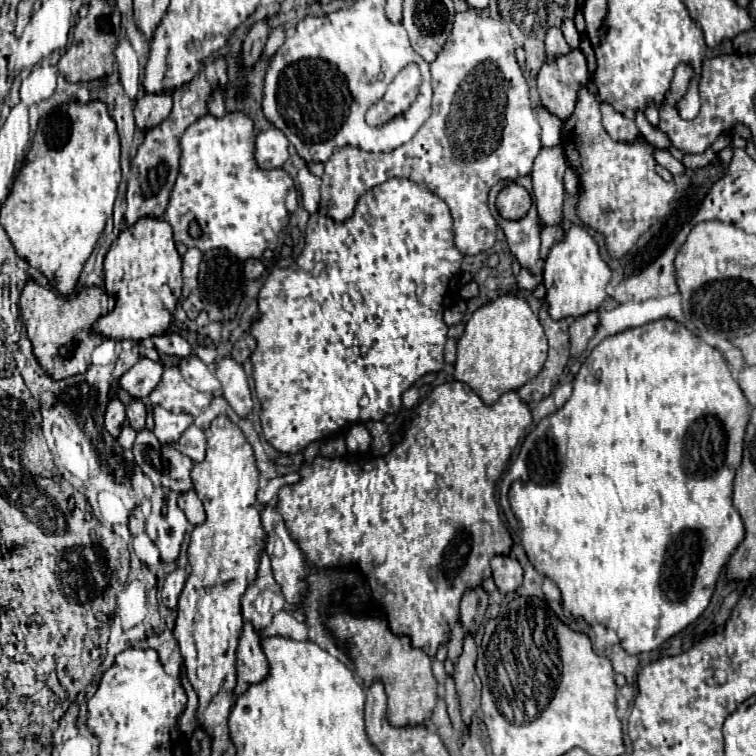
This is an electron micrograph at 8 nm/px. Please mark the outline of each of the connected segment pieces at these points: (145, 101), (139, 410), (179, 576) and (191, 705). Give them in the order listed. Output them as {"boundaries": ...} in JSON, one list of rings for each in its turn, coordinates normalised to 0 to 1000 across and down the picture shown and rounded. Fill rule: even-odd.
{"boundaries":[[[[190,124],[177,135],[177,156],[183,172],[201,172],[228,148],[225,124]]],[[[175,526],[172,534],[167,537],[167,553],[172,558],[172,563],[183,571],[190,566],[190,556],[193,556],[193,537],[185,526]]],[[[233,751],[230,757],[222,759],[222,765],[217,767],[217,778],[214,778],[214,796],[225,804],[233,807],[235,799],[235,788],[241,783],[241,775],[246,770],[246,757],[243,751]]],[[[241,881],[241,889],[238,889],[238,902],[241,902],[241,910],[243,910],[246,921],[249,921],[249,931],[246,931],[243,942],[241,942],[241,947],[235,950],[235,966],[243,968],[246,974],[251,974],[254,966],[262,960],[262,952],[259,952],[262,921],[259,921],[259,915],[257,915],[257,910],[251,907],[249,897],[246,897],[246,886],[243,886],[243,881]]]]}

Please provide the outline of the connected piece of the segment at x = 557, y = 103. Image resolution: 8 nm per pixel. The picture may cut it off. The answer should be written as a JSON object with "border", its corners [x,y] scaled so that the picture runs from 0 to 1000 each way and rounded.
{"border":[[[767,66],[725,79],[712,95],[712,124],[717,130],[717,140],[733,148],[741,159],[751,159],[778,101],[778,85]]]}

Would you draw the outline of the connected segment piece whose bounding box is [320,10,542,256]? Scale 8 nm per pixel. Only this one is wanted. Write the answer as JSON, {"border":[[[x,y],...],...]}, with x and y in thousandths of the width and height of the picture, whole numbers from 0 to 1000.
{"border":[[[627,13],[603,19],[601,40],[595,42],[579,77],[569,85],[569,93],[574,116],[571,153],[561,161],[561,167],[542,188],[513,204],[492,204],[466,193],[444,198],[442,206],[437,206],[437,212],[429,217],[431,225],[426,233],[423,283],[437,286],[442,294],[455,294],[458,286],[468,280],[471,265],[484,251],[521,233],[540,235],[566,249],[593,270],[601,288],[603,328],[616,339],[627,339],[635,333],[646,333],[656,320],[656,291],[646,280],[646,251],[661,238],[683,238],[701,230],[704,214],[712,206],[712,196],[717,196],[714,164],[701,140],[696,103],[690,101],[690,93],[680,74],[680,53],[672,34],[661,26],[632,21]]]}

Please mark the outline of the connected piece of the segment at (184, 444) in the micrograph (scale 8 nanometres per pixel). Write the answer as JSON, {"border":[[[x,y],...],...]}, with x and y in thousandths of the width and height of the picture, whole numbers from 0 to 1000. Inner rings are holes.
{"border":[[[251,563],[238,582],[233,585],[233,593],[249,603],[257,611],[267,611],[270,608],[270,598],[272,598],[272,574],[267,566],[262,563]]]}

